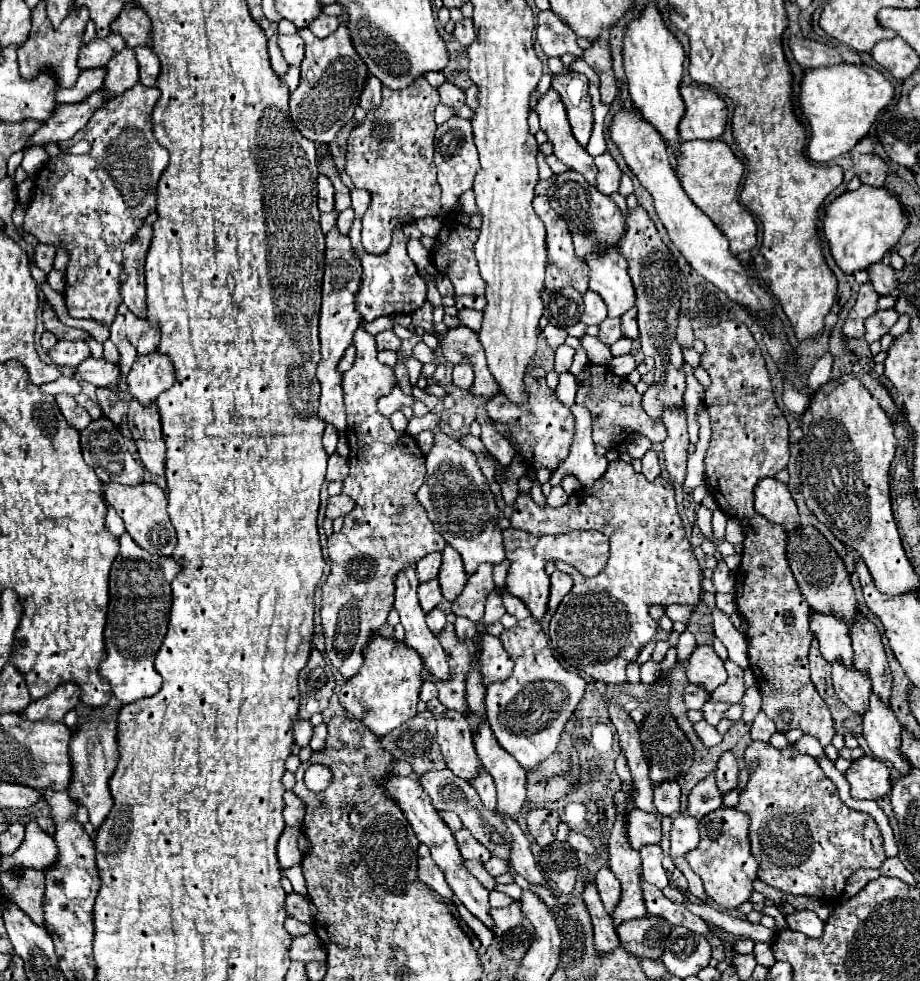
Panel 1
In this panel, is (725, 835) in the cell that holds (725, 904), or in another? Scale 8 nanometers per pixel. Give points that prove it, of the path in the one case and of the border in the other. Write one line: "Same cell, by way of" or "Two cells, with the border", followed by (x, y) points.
Same cell, by way of (725, 870)

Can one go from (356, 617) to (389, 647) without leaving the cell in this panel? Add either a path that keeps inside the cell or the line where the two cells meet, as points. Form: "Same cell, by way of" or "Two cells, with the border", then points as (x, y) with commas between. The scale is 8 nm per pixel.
Two cells, with the border (347, 681), (358, 674), (363, 664), (364, 646), (367, 645), (372, 634), (378, 633)

